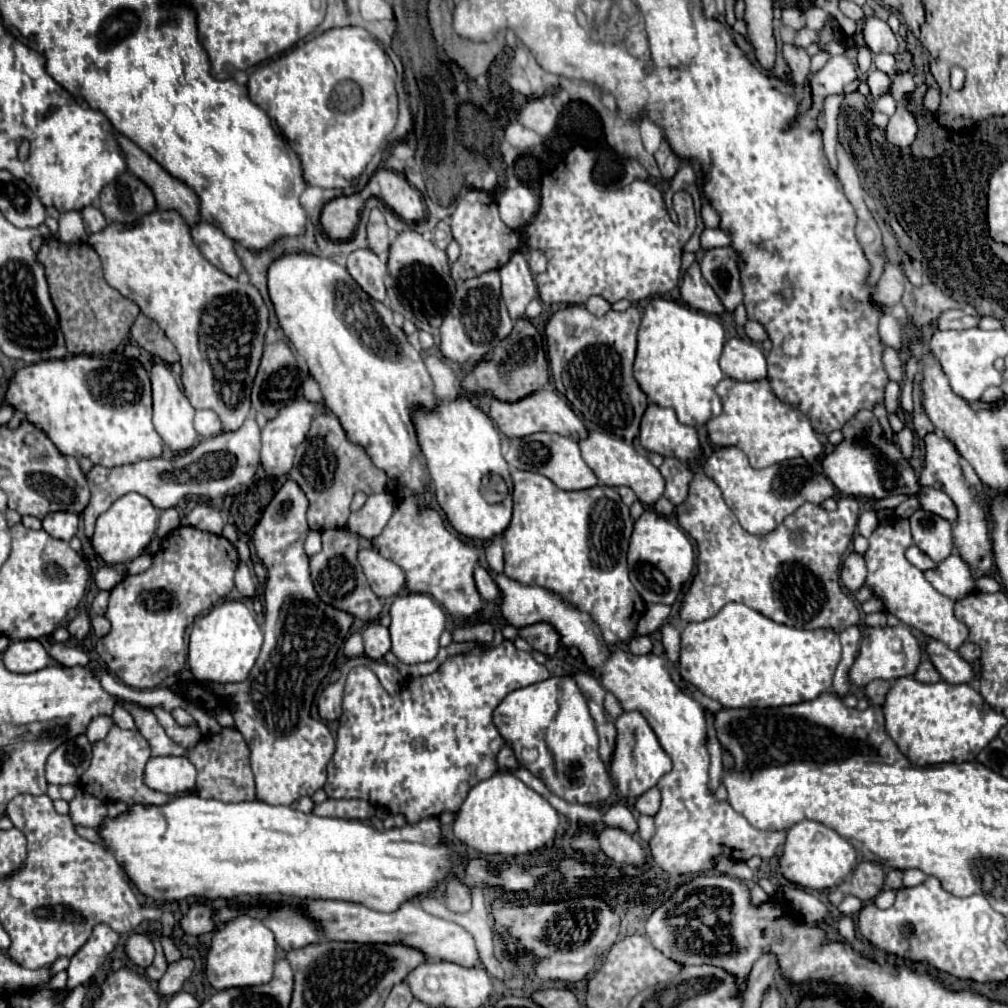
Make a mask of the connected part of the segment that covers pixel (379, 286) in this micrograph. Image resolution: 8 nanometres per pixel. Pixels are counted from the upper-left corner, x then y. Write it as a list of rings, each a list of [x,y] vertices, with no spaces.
[[[359,248],[347,256],[347,270],[353,280],[373,298],[383,302],[387,264],[369,248]]]

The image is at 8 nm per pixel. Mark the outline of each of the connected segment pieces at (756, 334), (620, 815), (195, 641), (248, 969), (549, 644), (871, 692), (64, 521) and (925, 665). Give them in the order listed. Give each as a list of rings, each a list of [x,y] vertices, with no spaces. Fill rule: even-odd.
[[[747,322],[747,324],[745,324],[745,334],[747,334],[753,342],[763,342],[763,340],[769,338],[767,332],[765,332],[765,328],[763,328],[763,324],[759,324],[759,322]]]
[[[619,804],[610,807],[603,815],[602,821],[606,826],[627,830],[630,834],[638,829],[638,824],[631,811],[626,806]]]
[[[223,602],[195,620],[189,636],[187,663],[193,678],[199,682],[243,682],[259,656],[261,644],[263,632],[251,610],[243,602]]]
[[[245,914],[229,920],[221,930],[213,934],[211,948],[207,952],[207,980],[213,988],[237,988],[237,986],[257,986],[267,984],[273,976],[275,964],[275,940],[273,932],[261,924],[261,920],[253,920]]]
[[[527,624],[519,628],[519,636],[529,642],[529,646],[545,656],[555,656],[561,648],[561,634],[551,624]]]
[[[873,680],[865,686],[865,696],[869,698],[869,702],[873,706],[883,706],[885,694],[889,692],[889,688],[891,688],[891,684],[887,680]]]
[[[53,512],[43,518],[43,530],[59,540],[69,542],[77,534],[79,518],[71,512]]]
[[[923,658],[923,662],[919,664],[919,668],[917,668],[917,672],[913,676],[917,680],[921,680],[921,682],[937,682],[937,680],[941,680],[939,672],[935,670],[935,666],[931,664],[929,658]]]

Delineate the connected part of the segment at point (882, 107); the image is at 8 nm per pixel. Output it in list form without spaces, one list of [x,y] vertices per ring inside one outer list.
[[[883,94],[881,98],[877,98],[877,100],[875,100],[873,110],[877,110],[877,112],[883,112],[883,114],[891,116],[891,114],[895,112],[895,100],[891,98],[891,94]]]

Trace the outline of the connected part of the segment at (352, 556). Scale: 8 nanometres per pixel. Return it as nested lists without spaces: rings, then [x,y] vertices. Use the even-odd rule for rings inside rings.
[[[325,530],[321,532],[321,540],[323,550],[311,556],[311,578],[319,598],[339,610],[353,614],[359,620],[375,620],[381,614],[383,604],[369,588],[363,568],[357,562],[357,550],[359,550],[357,534],[349,530]]]

